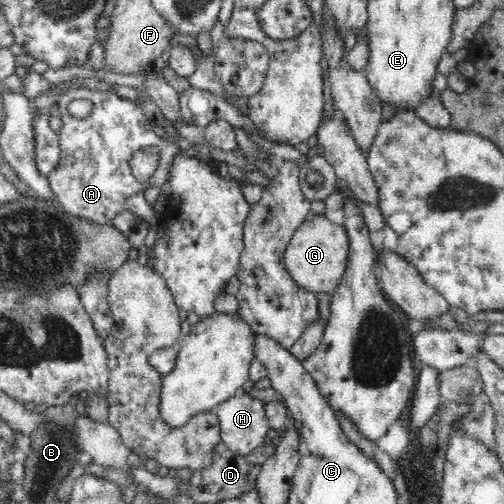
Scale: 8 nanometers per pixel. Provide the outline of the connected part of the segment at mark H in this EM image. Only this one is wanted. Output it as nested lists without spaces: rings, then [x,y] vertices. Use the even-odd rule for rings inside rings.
[[[242,391],[217,406],[221,442],[228,450],[248,456],[272,433],[264,402]]]

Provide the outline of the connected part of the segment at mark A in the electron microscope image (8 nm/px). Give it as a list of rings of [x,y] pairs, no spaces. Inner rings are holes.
[[[78,88],[62,95],[55,105],[55,111],[63,120],[58,134],[61,156],[58,166],[46,177],[59,205],[69,214],[94,224],[111,224],[126,209],[126,202],[133,194],[152,186],[161,187],[168,180],[172,163],[180,149],[154,133],[155,124],[144,115],[144,110],[135,100],[130,101],[109,92]],[[72,100],[92,102],[92,114],[84,120],[72,116],[68,112],[68,104]],[[151,147],[160,150],[159,168],[148,180],[140,181],[132,175],[130,161],[134,152]]]

